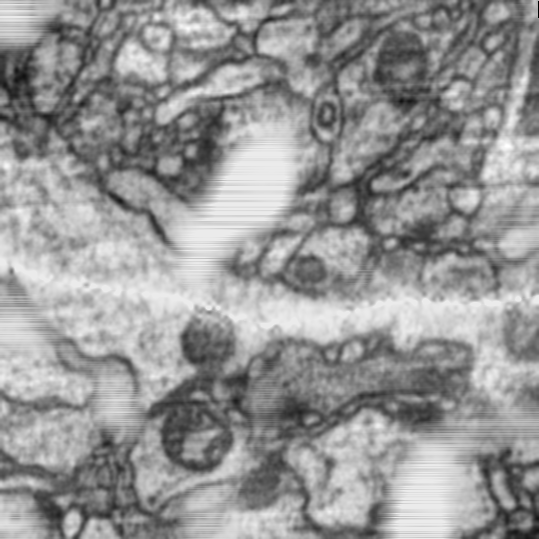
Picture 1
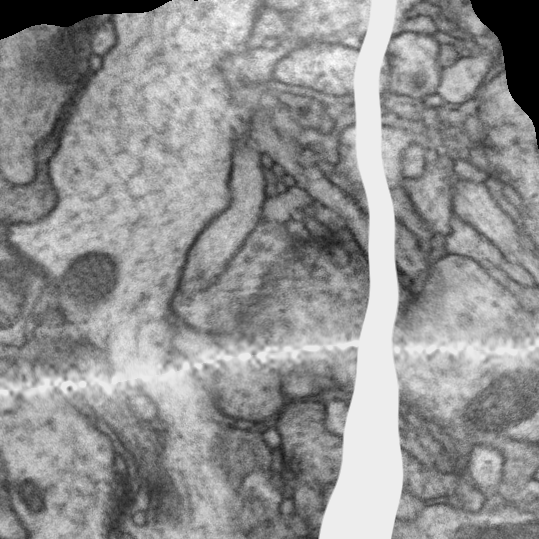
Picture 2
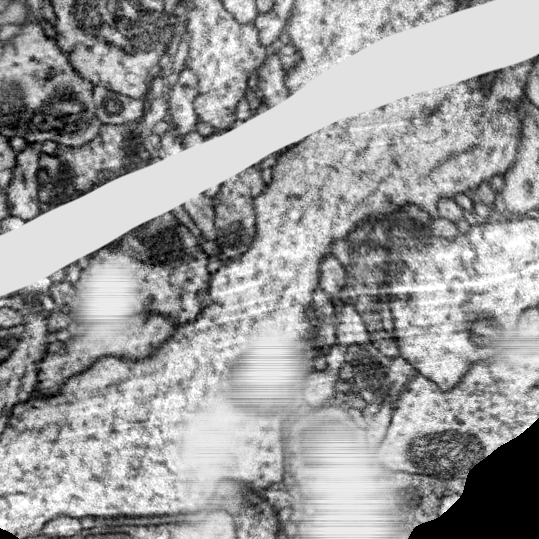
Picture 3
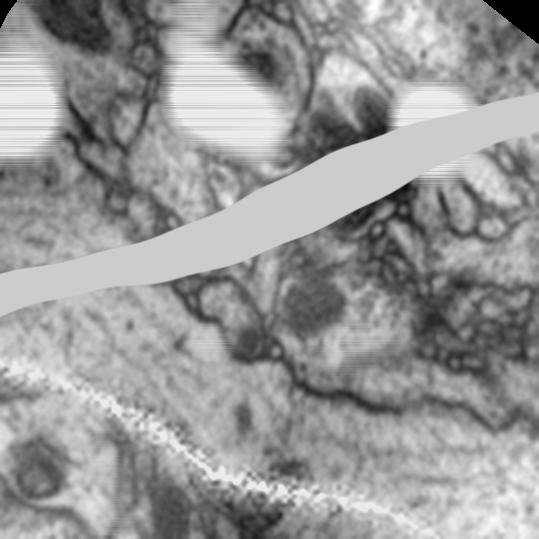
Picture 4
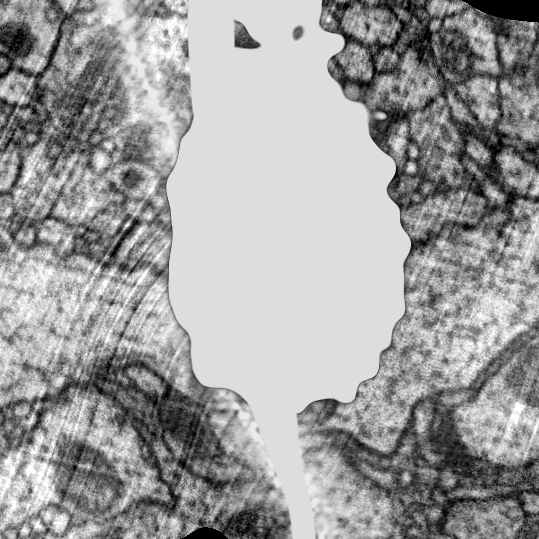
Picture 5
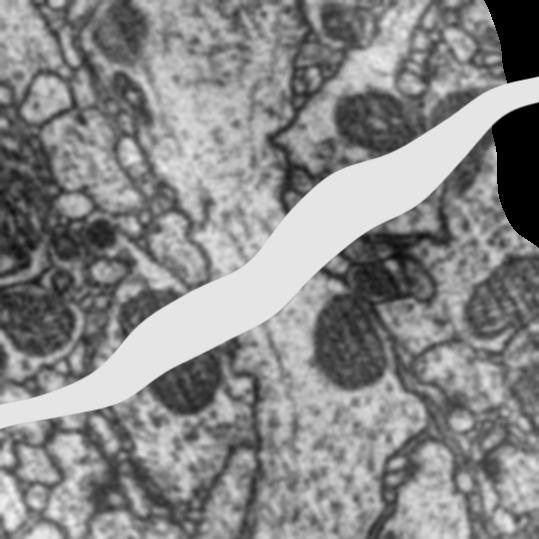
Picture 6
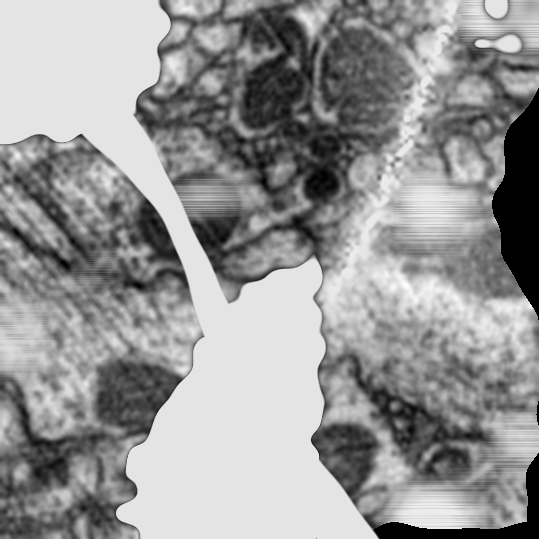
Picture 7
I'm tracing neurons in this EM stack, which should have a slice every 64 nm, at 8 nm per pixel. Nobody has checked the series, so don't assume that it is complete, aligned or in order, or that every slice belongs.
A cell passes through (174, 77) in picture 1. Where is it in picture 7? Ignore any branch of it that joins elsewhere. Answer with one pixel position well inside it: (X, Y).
(216, 37)

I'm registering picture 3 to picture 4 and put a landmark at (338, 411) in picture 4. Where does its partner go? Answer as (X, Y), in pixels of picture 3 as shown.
(184, 345)

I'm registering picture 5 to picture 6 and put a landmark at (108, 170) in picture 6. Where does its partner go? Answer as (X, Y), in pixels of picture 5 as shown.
(70, 203)

